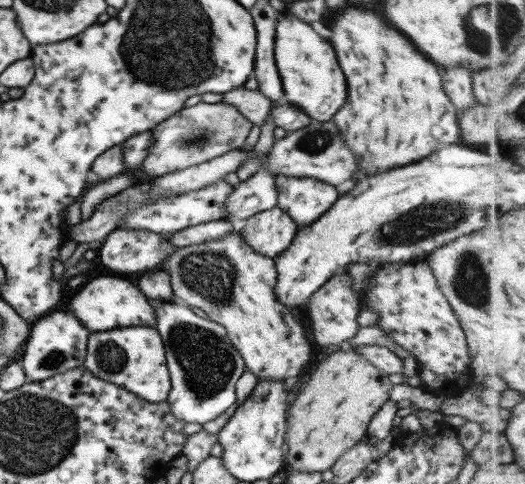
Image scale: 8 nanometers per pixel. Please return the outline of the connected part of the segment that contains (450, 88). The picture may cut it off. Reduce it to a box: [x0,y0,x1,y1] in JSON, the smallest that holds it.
[442,67,474,115]

